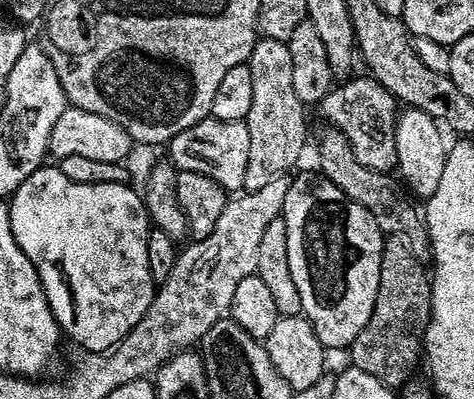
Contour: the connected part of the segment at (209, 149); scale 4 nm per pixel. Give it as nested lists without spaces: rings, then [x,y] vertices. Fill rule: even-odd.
[[[203,118],[170,139],[167,150],[168,158],[177,171],[203,173],[203,177],[211,177],[226,193],[240,192],[245,186],[243,177],[247,174],[247,153],[251,153],[251,133],[247,133],[247,125],[243,121]]]

